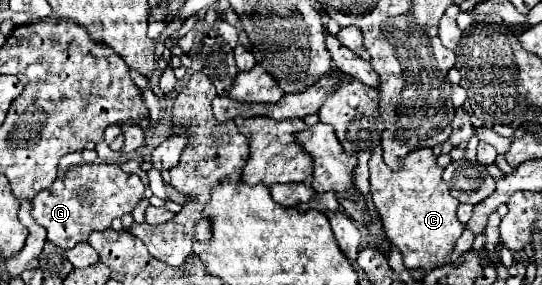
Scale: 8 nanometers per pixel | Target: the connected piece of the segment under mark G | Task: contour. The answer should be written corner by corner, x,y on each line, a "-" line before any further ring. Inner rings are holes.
115,164
71,166
53,182
51,188
33,198
33,218
47,230
49,242
67,250
79,242
87,242
91,232
109,228
113,218
121,218
131,212
143,198
143,192
145,186
141,178
135,174
125,174

